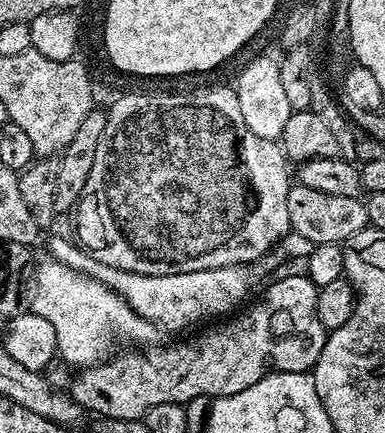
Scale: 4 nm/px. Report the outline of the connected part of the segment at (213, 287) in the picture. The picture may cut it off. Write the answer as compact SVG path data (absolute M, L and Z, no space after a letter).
M53 236L49 240L48 255L59 263L81 272L83 275L97 279L99 282L112 288L122 296L134 310L145 319L158 325L161 330L166 333L181 332L184 328L189 328L192 324L197 324L200 320L212 321L214 318L225 318L230 314L236 313L238 309L246 303L245 295L249 292L249 276L245 273L246 269L241 266L231 268L212 268L211 270L199 270L198 272L188 272L187 274L167 274L166 276L144 276L143 274L135 274L134 272L124 272L118 268L107 266L103 262L99 262L95 258L91 258L91 254L86 252L80 244L69 240L65 236Z

